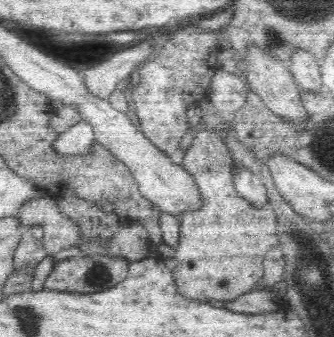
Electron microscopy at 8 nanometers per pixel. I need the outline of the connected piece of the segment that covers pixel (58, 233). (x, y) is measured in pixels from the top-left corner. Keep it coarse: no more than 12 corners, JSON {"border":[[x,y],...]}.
{"border":[[58,198],[28,200],[17,213],[24,232],[42,225],[50,255],[81,242],[80,225],[66,217]]}

